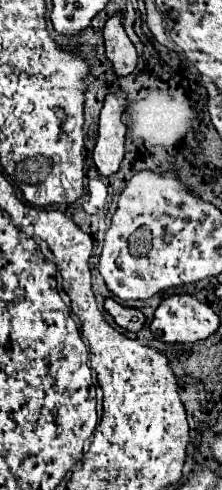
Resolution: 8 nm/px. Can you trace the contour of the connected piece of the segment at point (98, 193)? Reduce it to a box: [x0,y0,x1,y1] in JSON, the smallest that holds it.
[84,177,106,215]

